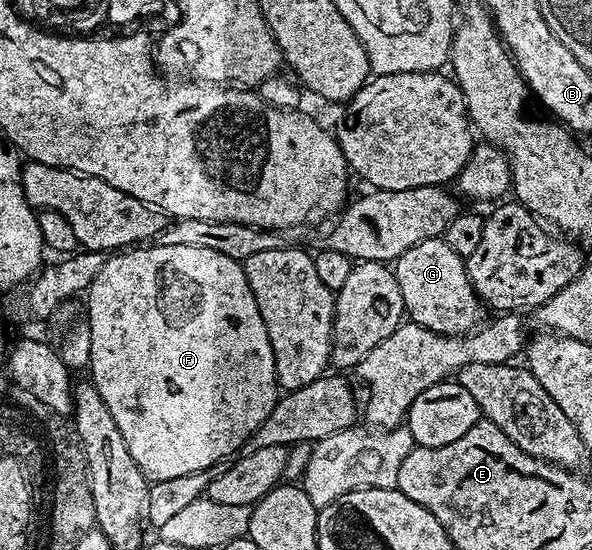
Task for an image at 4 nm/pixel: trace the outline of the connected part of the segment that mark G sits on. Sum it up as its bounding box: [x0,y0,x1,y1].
[391,237,483,334]

